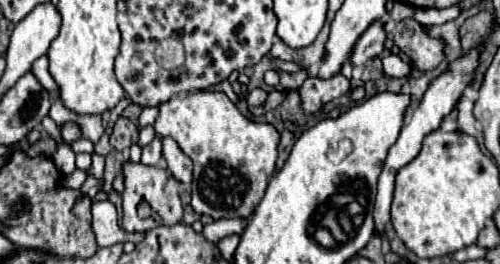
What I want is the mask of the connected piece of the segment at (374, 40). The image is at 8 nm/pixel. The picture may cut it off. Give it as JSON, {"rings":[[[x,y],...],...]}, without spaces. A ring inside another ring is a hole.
{"rings":[[[380,21],[372,23],[370,29],[366,29],[366,33],[362,33],[362,37],[356,41],[354,51],[350,55],[350,63],[354,67],[362,67],[368,59],[378,57],[384,51],[384,39],[386,39],[386,33],[382,23]]]}

